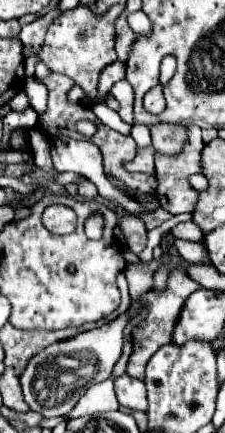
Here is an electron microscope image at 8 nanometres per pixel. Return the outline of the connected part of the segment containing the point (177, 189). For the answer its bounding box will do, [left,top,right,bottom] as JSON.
[155,126,203,214]

